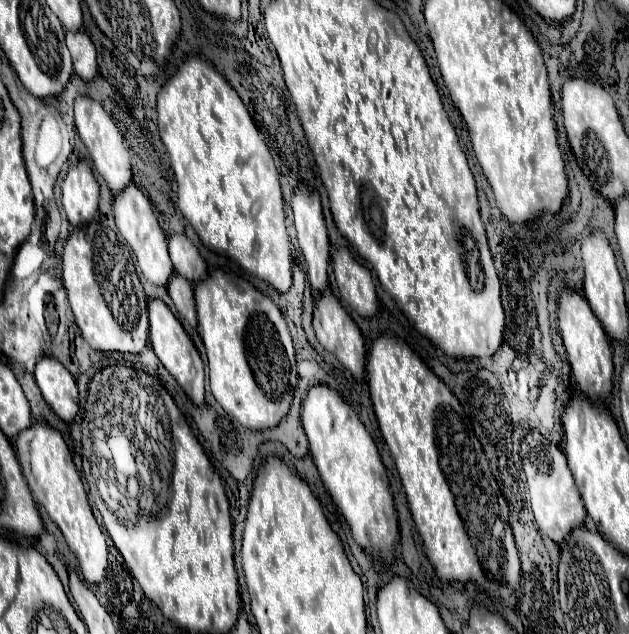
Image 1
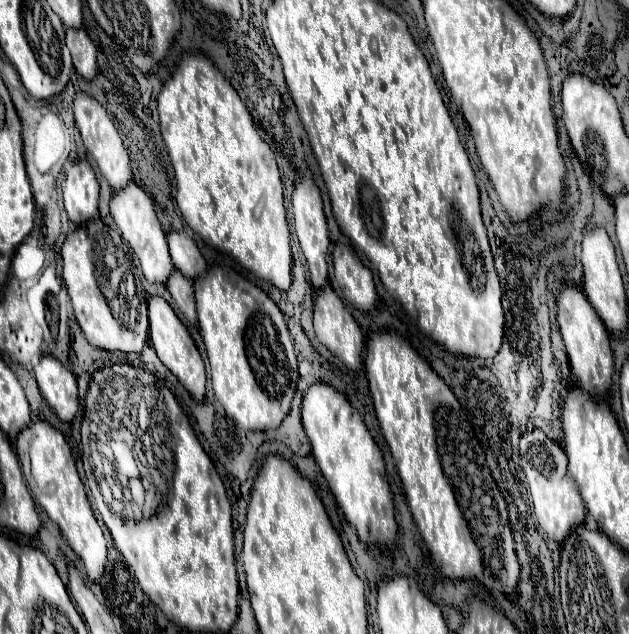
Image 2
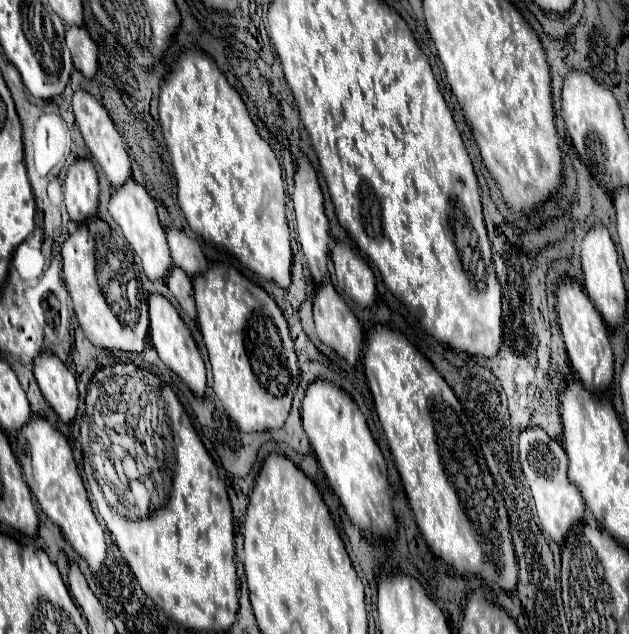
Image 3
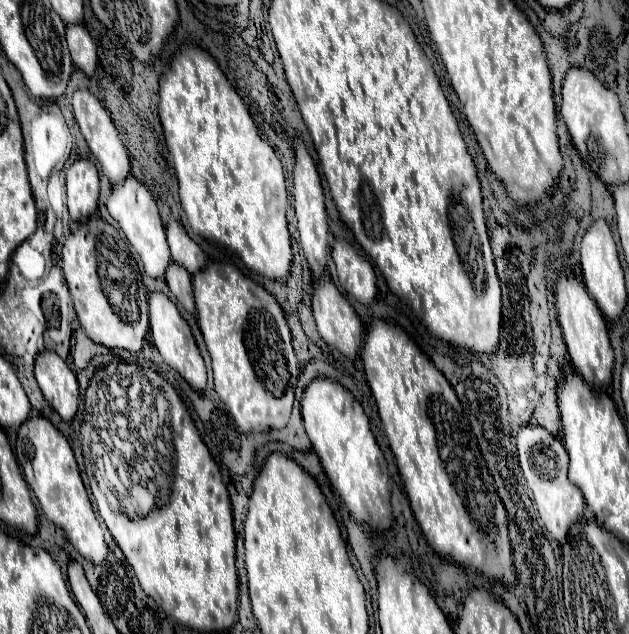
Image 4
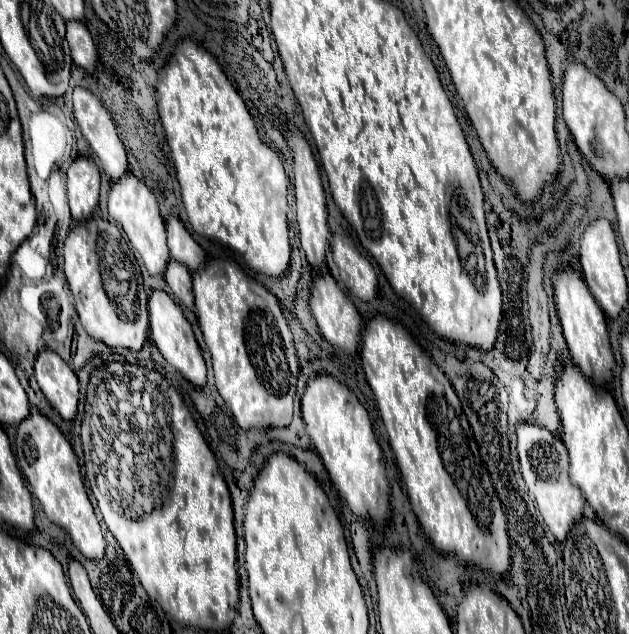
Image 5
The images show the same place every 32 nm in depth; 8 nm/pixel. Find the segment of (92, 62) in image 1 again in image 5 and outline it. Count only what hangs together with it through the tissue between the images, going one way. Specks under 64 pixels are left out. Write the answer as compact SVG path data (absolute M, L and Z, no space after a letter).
M68 22L66 24L66 40L70 44L70 54L76 66L84 68L88 74L96 66L96 46L88 28L82 22Z

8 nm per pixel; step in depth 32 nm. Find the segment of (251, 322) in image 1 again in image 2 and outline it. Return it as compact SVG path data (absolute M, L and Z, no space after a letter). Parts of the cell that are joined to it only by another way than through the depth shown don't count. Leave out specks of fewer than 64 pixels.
M222 266L198 278L194 292L216 400L244 430L278 428L290 412L298 382L294 342L280 308L258 286Z

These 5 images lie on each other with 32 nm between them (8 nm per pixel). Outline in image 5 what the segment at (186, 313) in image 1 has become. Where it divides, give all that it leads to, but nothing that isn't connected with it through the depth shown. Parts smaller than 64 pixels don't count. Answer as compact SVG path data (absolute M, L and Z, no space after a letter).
M170 260L164 278L170 286L170 290L174 292L174 296L178 298L180 304L184 304L188 310L194 310L194 294L192 294L192 276L188 272L186 266L178 264L176 260Z

